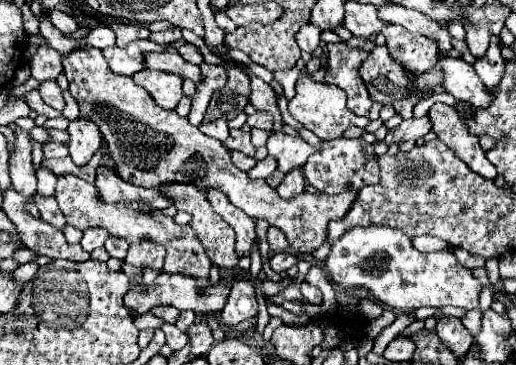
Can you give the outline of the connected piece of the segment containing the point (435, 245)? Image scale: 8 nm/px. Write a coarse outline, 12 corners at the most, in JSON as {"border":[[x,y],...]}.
{"border":[[421,235],[413,239],[419,251],[451,251],[447,241]]}

